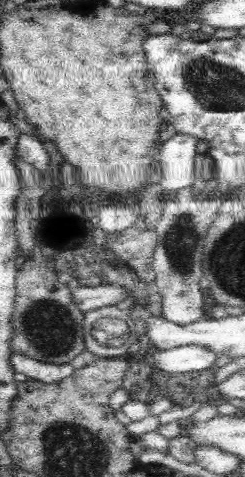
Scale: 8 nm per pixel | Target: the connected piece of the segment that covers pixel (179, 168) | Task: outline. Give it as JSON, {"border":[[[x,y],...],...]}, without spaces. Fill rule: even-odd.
{"border":[[[177,133],[161,144],[159,184],[168,198],[190,187],[194,181],[194,155],[203,147],[198,138],[185,133]]]}

